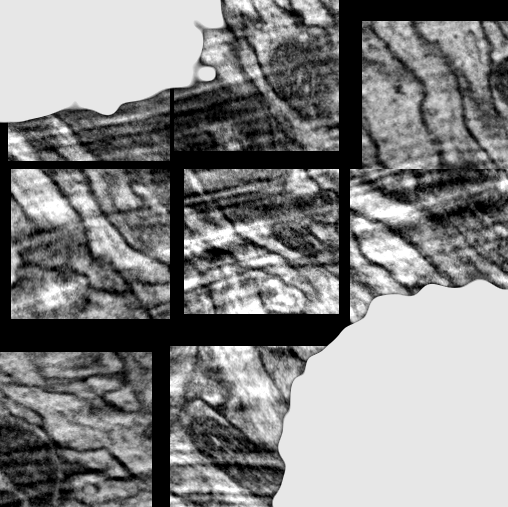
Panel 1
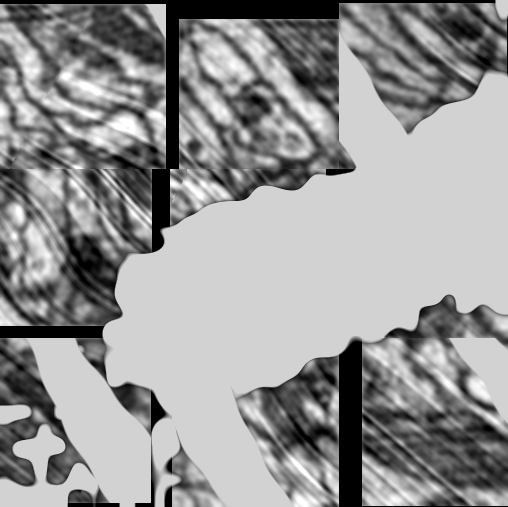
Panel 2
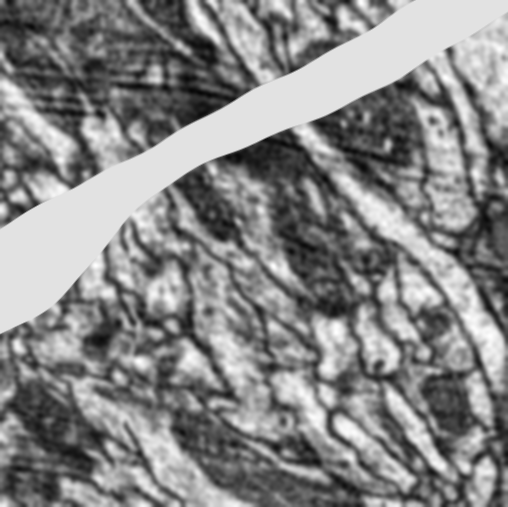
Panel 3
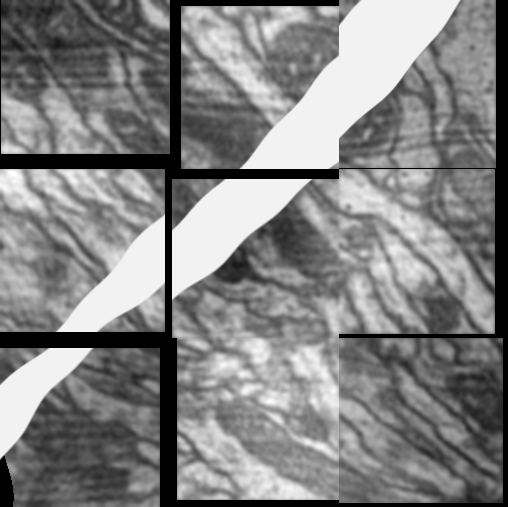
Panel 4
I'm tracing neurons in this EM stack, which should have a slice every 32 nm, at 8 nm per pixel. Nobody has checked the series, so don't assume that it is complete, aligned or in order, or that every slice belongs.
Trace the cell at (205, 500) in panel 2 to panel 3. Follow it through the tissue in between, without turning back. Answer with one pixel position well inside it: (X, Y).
(290, 353)

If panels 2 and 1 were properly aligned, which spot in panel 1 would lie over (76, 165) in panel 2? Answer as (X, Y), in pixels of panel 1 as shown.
(111, 365)

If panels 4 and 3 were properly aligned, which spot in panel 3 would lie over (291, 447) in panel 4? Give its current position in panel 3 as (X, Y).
(281, 479)

